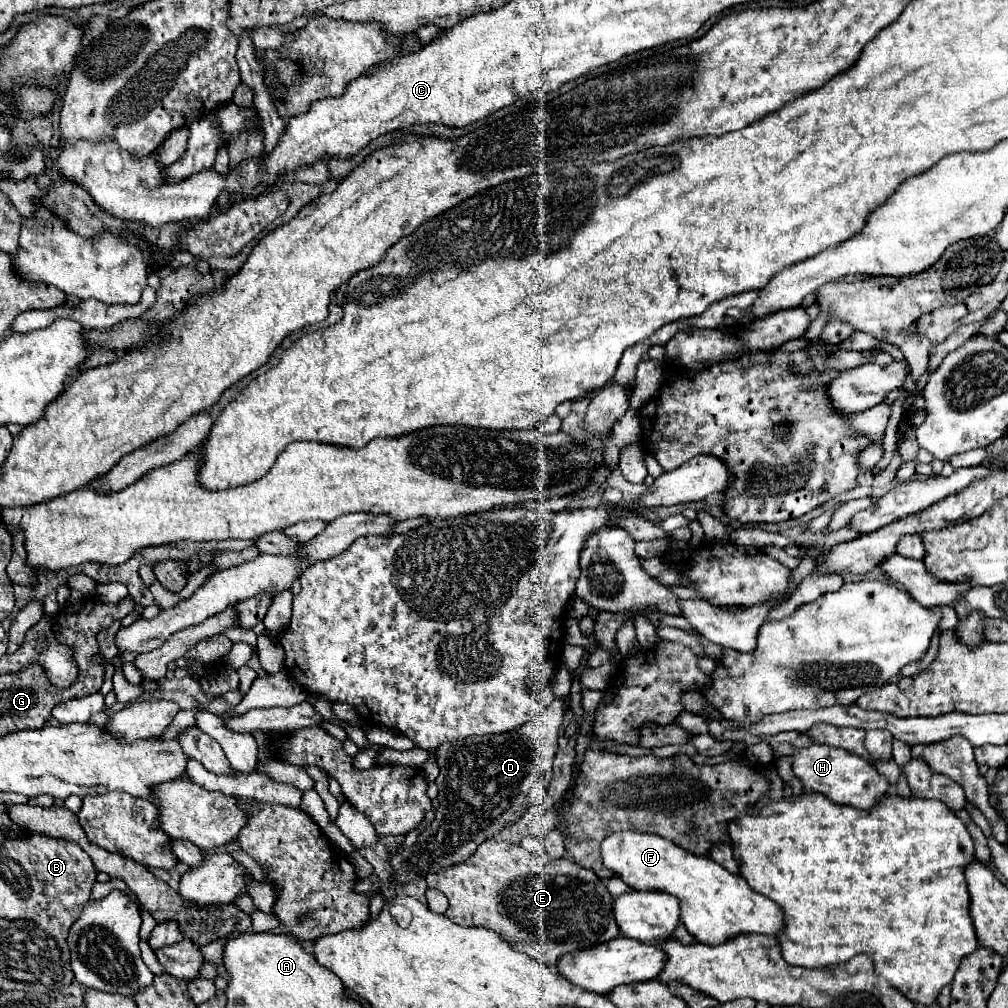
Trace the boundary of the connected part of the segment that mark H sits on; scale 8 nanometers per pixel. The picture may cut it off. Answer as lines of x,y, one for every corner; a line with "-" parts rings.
813,744
809,748
793,752
793,756
795,756
793,772
795,772
795,776
799,776
803,780
805,790
825,794
829,800
833,800
837,804
847,804
847,806
853,806
853,808
869,810
891,788
887,778
881,776
865,758
861,758
853,752
847,752
843,748

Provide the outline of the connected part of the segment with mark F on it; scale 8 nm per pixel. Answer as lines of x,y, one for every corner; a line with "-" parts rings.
615,832
607,836
601,844
601,856
603,864
611,868
623,882
633,886
635,890
659,890
673,894
681,902
681,922
685,928
693,934
697,942
709,944
709,946
719,946
733,936
739,934
767,934
767,936
777,936
785,924
781,906
775,904
771,898
765,898
763,894
755,892
743,876
727,872
721,864
717,864
711,858
705,856
695,856
681,846
673,844
671,840
665,840
657,834
641,834
641,832

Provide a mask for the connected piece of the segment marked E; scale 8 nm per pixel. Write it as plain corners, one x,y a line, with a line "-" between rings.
491,838
491,840
485,840
485,844
481,844
481,846
477,848
477,852
473,852
473,856
469,856
465,862
455,864
455,866
449,866
449,868
443,868
441,872
429,874
429,876
427,876
427,886
429,886
429,888
437,888
437,890
441,890
441,892
447,896
449,908
447,908
445,916
447,916
449,920
453,920
453,922
459,924
459,926
483,926
483,928
493,928
495,932
501,932
503,940
509,942
515,950
525,952
527,956
535,958
537,962
541,962
541,964
545,964
545,966
555,966
557,960
559,960
563,954
567,954
567,952
593,948
593,946
597,946
597,944
603,944
603,942
613,940
613,938
619,936
617,922
613,920
613,896
609,894
607,886
603,884
603,880
601,880
593,870
583,868
583,866
575,864
575,862
569,860
569,858
553,860
553,858
547,856
547,854
541,856
541,854
535,854
535,852
527,852
527,850
523,850
519,844
513,844
513,842
503,842
503,840
493,840
493,838

